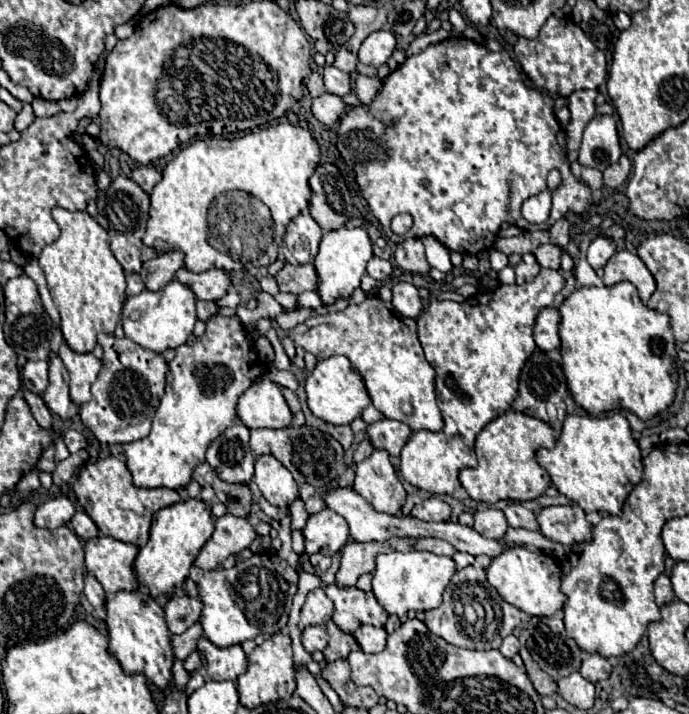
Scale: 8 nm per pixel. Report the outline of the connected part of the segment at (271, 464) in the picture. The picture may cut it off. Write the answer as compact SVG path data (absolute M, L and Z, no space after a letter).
M271 454L255 458L253 482L273 506L287 508L295 498L299 498L299 486L291 472Z

